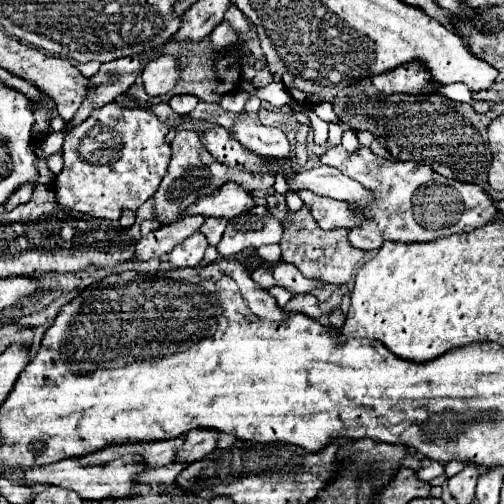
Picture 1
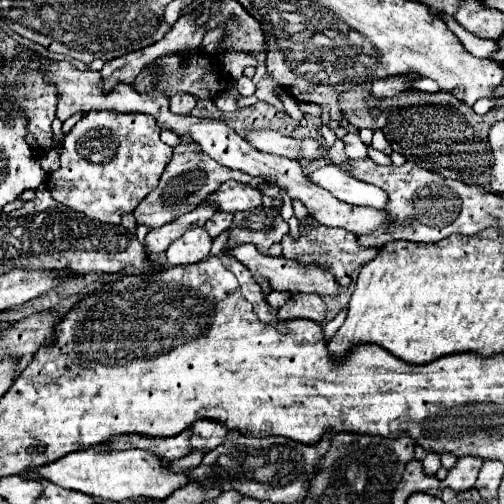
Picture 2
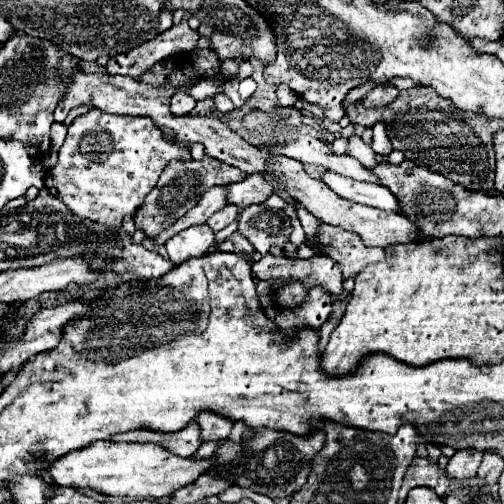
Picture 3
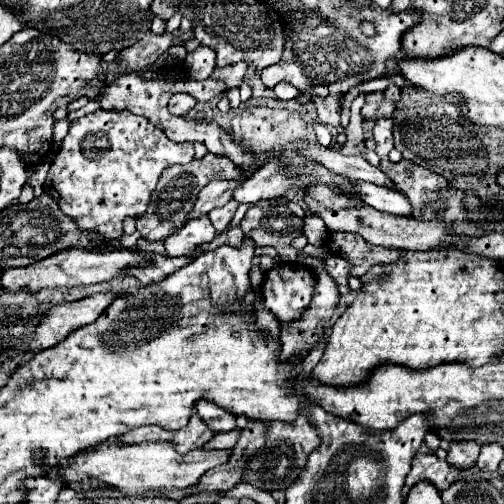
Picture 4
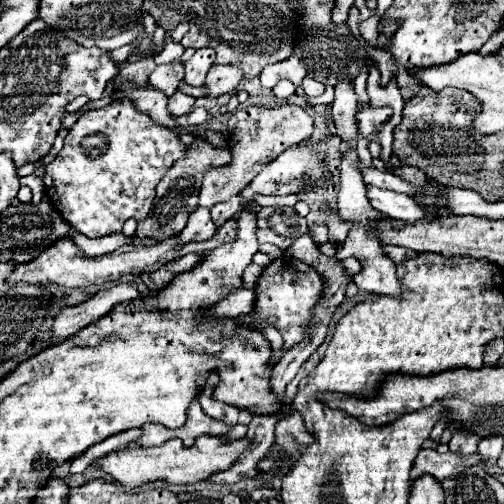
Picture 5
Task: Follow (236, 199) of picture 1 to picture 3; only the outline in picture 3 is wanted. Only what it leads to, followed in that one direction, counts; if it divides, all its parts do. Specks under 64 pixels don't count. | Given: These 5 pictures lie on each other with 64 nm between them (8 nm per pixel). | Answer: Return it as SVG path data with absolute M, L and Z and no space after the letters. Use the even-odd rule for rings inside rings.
M256 172L246 180L228 186L228 202L240 208L262 204L268 196L274 194L274 184L276 180L272 180L272 176L264 176L264 172Z

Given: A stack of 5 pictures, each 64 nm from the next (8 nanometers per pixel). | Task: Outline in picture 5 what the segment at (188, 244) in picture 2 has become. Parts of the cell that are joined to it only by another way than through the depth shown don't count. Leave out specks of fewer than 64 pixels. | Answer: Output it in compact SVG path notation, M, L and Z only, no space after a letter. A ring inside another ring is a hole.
M196 208L196 212L192 212L192 216L188 218L186 228L178 234L180 242L190 242L190 240L208 240L212 238L212 234L216 232L216 224L212 224L210 218L210 210L208 208Z

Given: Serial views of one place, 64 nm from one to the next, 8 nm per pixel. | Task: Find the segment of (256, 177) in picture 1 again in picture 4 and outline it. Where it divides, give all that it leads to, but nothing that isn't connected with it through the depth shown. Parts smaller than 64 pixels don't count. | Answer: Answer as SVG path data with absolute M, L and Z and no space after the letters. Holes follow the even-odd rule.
M210 152L200 158L192 160L184 166L170 166L162 172L160 182L156 190L152 192L152 200L148 204L148 210L142 218L136 220L136 228L146 240L166 240L174 232L178 232L184 222L188 220L188 212L192 212L192 204L196 204L198 192L214 178L238 178L240 172L226 156L212 156Z

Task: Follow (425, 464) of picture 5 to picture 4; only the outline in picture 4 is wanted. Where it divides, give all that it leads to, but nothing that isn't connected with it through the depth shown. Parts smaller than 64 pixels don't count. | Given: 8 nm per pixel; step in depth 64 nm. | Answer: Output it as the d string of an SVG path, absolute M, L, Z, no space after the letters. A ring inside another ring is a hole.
M418 452L414 456L414 460L412 460L412 470L406 476L406 486L414 486L420 480L428 480L438 490L444 490L454 480L458 480L460 472L462 470L452 468L452 464L448 464L448 460L442 460L436 454L422 454L422 452Z

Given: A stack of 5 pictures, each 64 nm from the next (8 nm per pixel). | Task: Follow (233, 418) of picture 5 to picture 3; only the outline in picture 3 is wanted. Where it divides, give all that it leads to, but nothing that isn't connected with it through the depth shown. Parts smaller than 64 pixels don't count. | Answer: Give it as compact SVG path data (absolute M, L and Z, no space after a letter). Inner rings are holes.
M200 412L196 422L202 428L202 440L220 440L228 438L234 422L228 422L226 416L216 416L216 412Z

